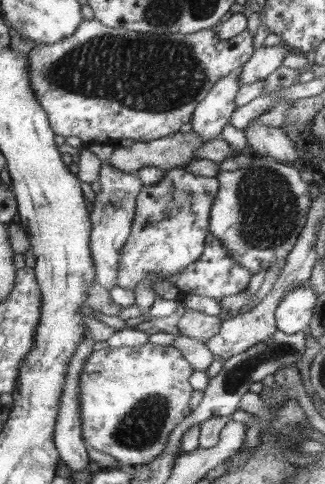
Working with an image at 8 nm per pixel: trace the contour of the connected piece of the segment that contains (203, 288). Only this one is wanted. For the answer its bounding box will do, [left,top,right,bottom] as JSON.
[168,236,251,301]

